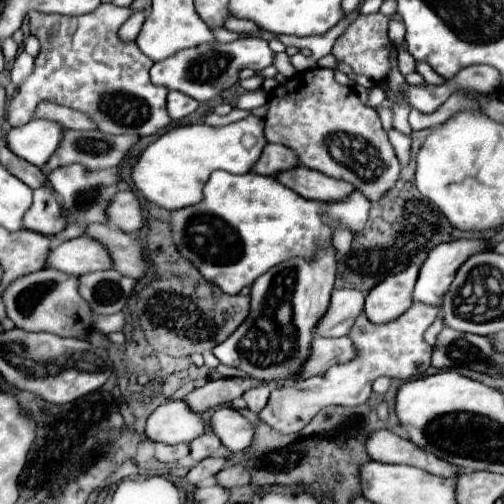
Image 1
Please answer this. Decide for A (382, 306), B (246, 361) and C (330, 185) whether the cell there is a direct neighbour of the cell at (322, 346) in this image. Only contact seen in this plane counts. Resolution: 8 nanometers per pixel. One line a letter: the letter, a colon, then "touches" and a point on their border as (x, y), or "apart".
A: apart
B: touches (306, 360)
C: apart

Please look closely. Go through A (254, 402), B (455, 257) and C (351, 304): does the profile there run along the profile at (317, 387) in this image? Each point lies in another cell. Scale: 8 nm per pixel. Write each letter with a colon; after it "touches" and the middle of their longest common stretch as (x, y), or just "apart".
A: touches (266, 401)
B: touches (426, 304)
C: touches (354, 322)

